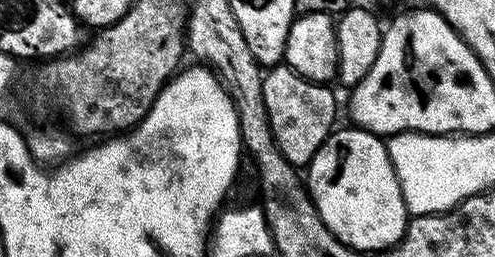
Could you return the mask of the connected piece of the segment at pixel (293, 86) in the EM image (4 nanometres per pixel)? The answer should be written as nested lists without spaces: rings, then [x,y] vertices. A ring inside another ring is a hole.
[[[284,64],[270,67],[262,77],[262,82],[264,106],[267,108],[268,120],[277,146],[293,166],[306,167],[332,133],[335,124],[332,96],[319,95],[320,87],[316,83],[309,83]],[[309,96],[313,100],[317,99],[317,104],[307,104],[306,98]]]

